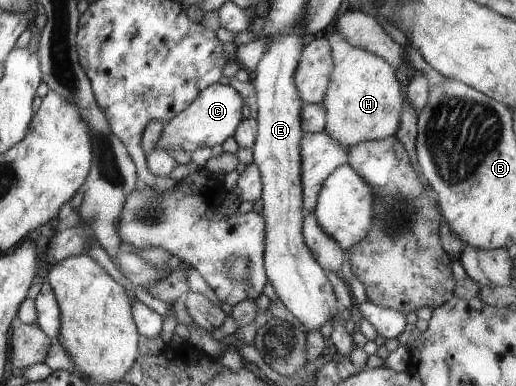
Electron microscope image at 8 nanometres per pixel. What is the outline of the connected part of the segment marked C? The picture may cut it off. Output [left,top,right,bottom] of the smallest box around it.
[155,82,243,154]

